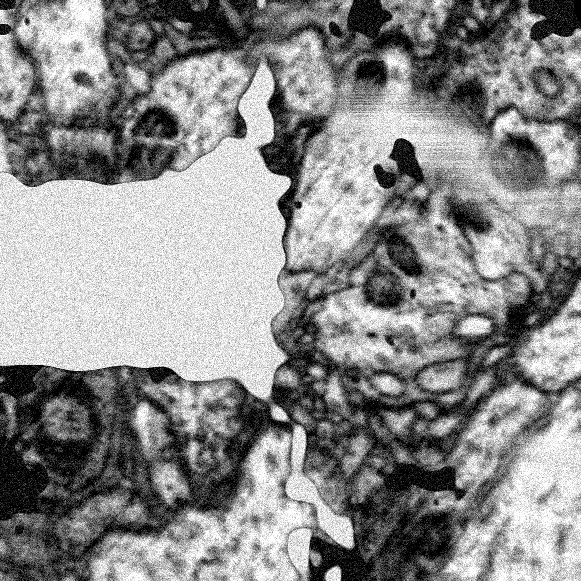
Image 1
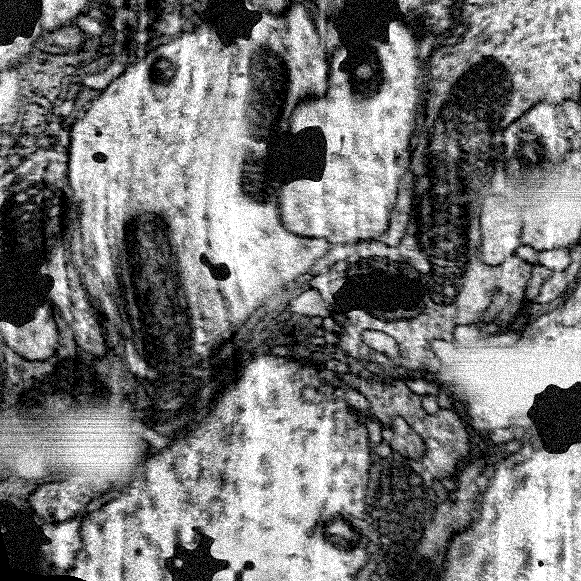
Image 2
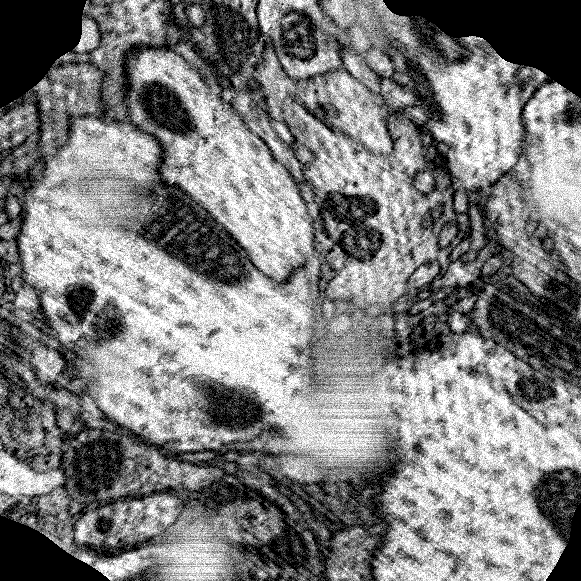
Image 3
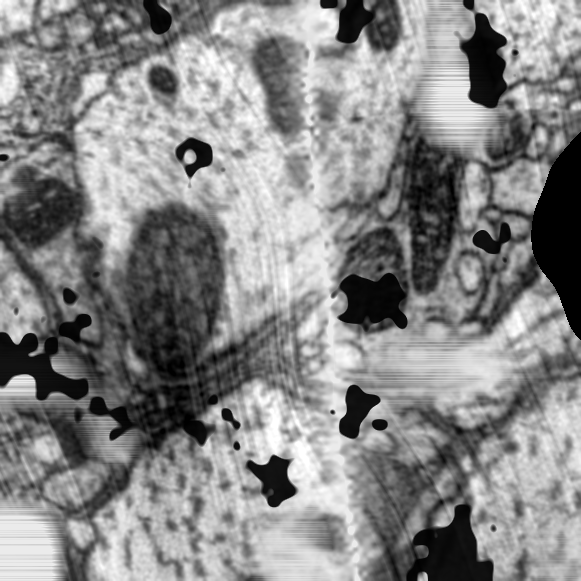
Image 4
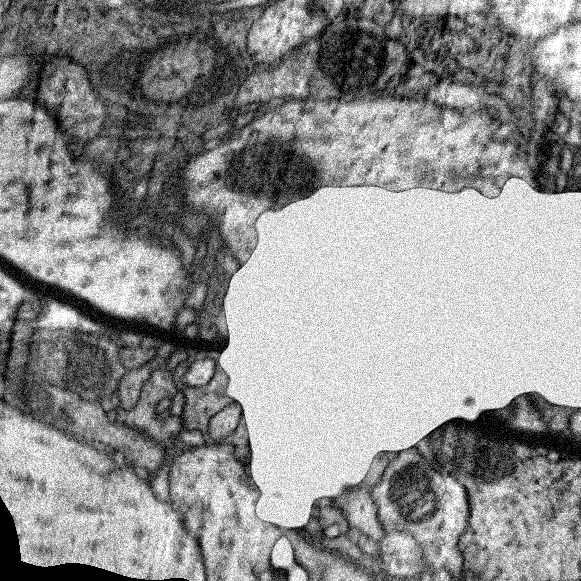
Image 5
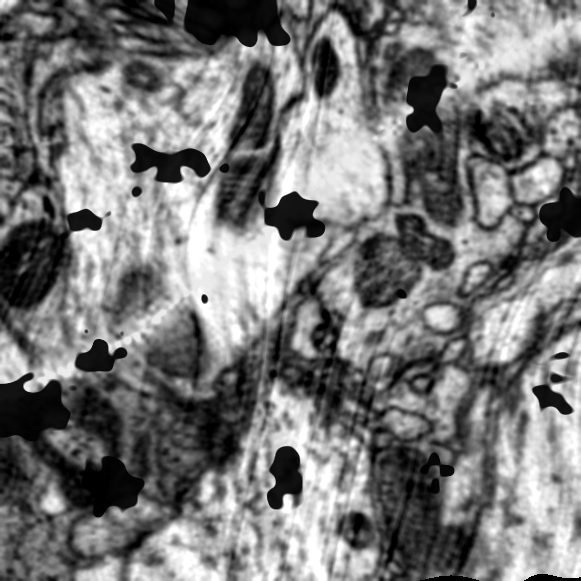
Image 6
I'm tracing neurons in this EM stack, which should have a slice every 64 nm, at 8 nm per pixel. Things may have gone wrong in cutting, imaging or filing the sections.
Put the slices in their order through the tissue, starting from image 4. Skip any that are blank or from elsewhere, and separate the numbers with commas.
4, 2, 6, 5, 3, 1

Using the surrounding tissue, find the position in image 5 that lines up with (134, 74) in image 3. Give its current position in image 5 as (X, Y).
(520, 420)

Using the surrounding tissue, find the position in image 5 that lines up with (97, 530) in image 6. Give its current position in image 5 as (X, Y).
(77, 79)

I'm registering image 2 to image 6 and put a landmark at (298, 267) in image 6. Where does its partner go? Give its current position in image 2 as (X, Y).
(294, 272)

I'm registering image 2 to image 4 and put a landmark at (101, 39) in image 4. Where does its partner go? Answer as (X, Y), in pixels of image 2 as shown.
(104, 34)

